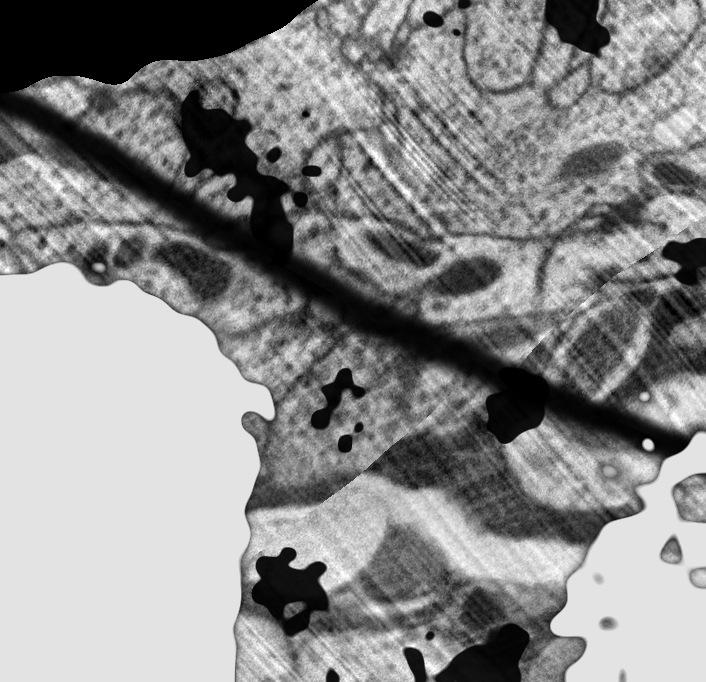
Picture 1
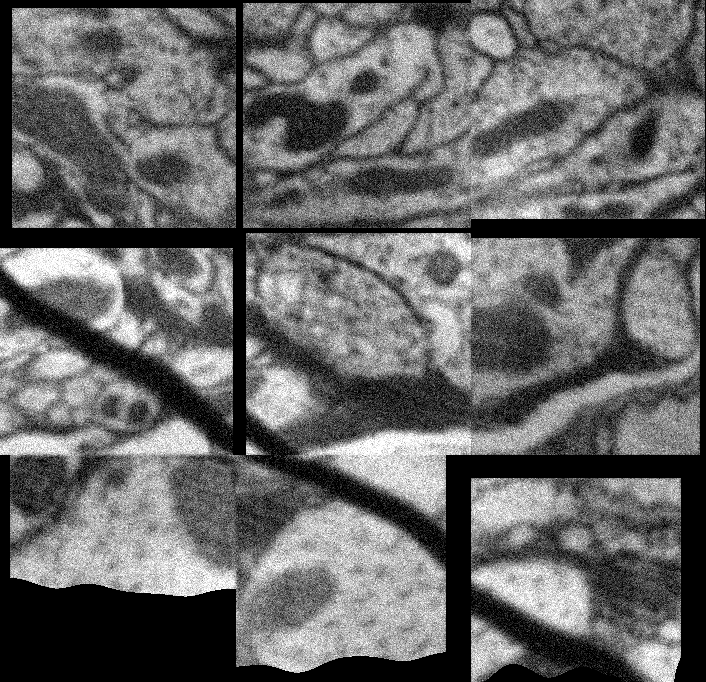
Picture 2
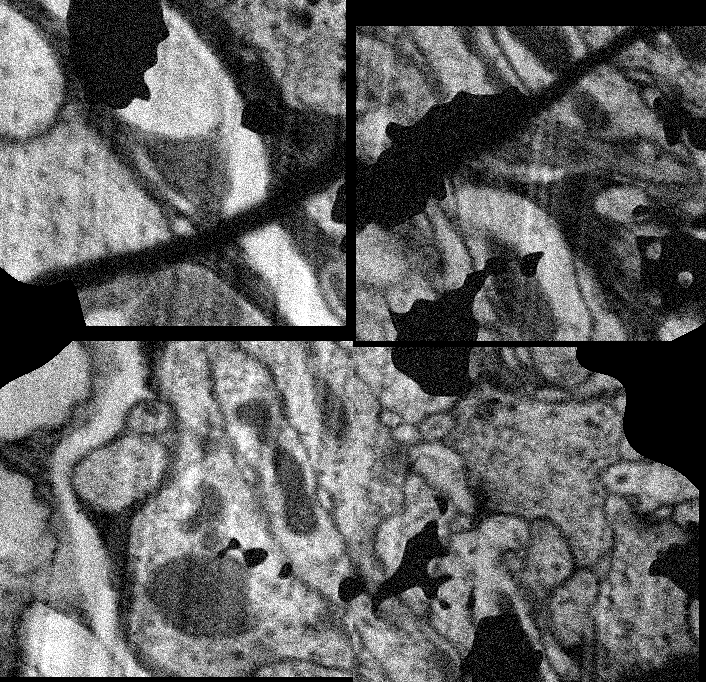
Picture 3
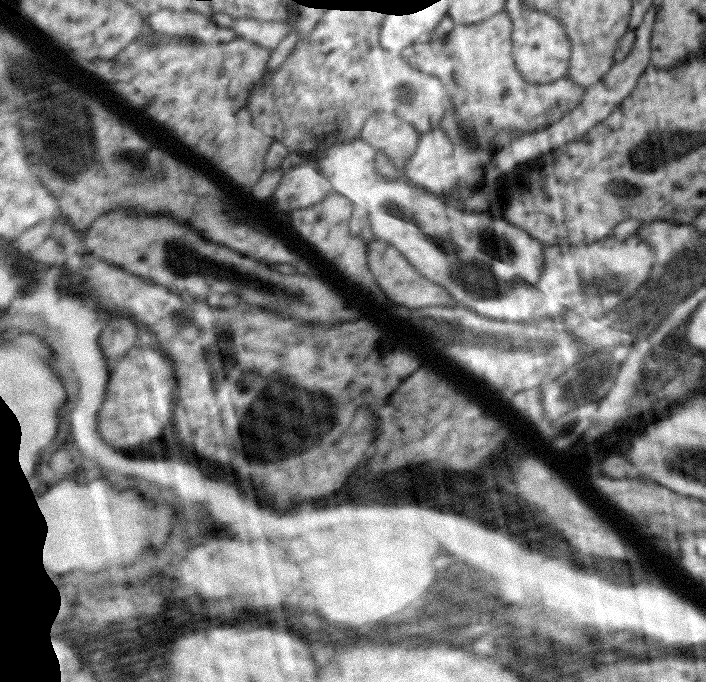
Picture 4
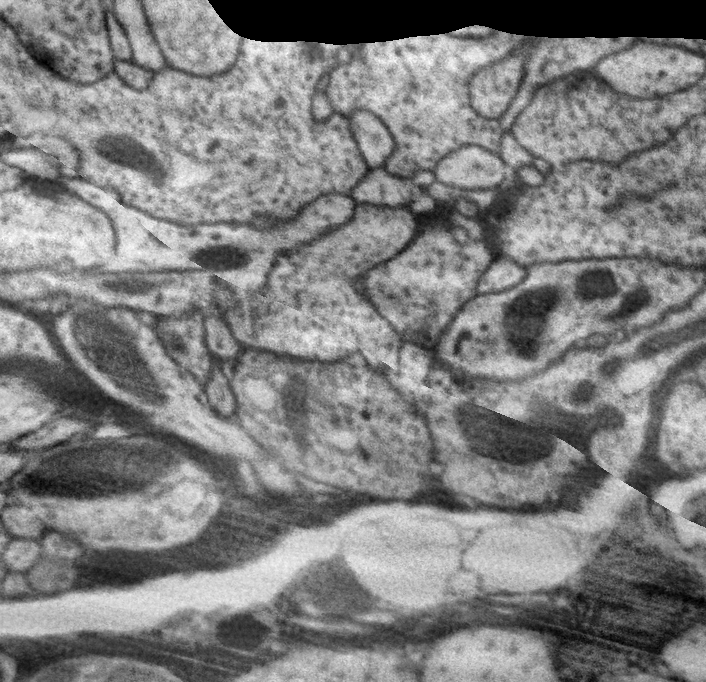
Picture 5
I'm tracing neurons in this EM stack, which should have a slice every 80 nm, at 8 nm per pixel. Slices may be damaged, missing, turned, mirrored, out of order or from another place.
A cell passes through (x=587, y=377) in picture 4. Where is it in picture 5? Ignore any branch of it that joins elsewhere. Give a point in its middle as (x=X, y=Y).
(x=182, y=339)

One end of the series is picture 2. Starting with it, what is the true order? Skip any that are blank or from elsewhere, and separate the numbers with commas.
2, 4, 3, 1, 5

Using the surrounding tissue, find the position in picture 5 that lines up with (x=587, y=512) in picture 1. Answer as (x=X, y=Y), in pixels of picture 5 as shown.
(x=144, y=551)

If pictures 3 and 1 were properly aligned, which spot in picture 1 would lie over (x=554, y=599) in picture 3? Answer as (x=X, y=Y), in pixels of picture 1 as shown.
(x=384, y=180)

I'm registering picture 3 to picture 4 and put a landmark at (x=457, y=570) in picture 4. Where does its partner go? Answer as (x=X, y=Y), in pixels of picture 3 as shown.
(x=214, y=151)

